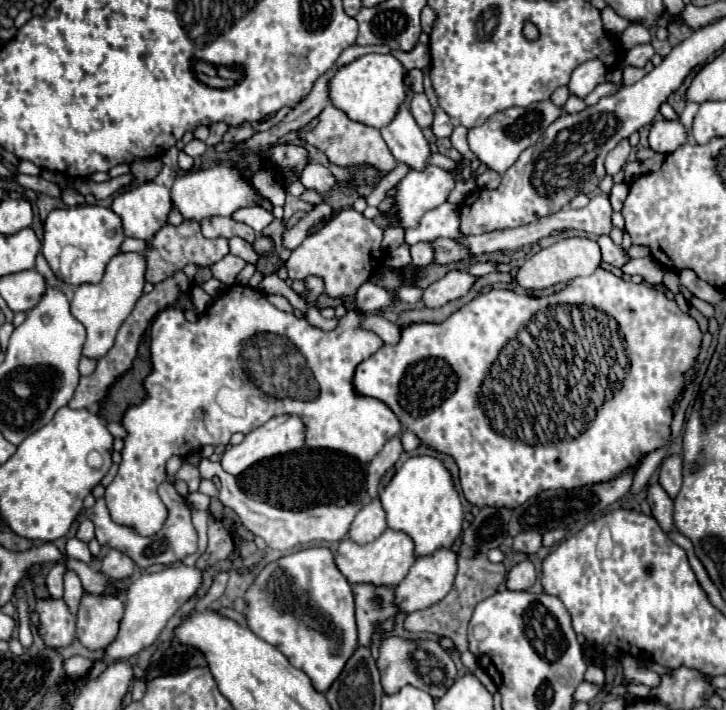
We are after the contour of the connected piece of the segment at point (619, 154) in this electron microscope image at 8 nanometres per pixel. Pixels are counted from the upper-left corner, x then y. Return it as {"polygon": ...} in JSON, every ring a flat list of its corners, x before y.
{"polygon":[[624,138,614,150,608,152,608,156,606,156,606,172,608,172,610,176,618,174,618,172,624,168,624,164,628,162,628,156,630,156,630,144,628,144,628,140]]}

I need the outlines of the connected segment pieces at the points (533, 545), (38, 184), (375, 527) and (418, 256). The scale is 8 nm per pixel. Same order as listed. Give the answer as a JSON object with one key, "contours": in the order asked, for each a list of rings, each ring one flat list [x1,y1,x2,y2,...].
{"contours":[[[530,530,530,532,520,532,514,538,514,550,518,552,536,552,542,546,542,534,538,530]],[[16,174,16,182,24,188,30,188,34,192,42,192,42,194,48,194,48,196,60,196,62,194,62,188,54,182,48,182,44,180,42,176,24,176,24,174]],[[374,498,358,510,350,528,350,538,356,544,366,544,366,542,376,540,376,536,380,536,386,528,388,528,386,512,382,508,382,502]],[[418,242,410,248,414,266,428,266,434,262,434,248,430,242]]]}

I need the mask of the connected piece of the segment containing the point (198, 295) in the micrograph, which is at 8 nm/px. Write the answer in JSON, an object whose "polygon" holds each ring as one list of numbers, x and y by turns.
{"polygon":[[192,288,190,294,192,294,192,302,194,302,198,312,204,312,212,304,212,298,202,288]]}

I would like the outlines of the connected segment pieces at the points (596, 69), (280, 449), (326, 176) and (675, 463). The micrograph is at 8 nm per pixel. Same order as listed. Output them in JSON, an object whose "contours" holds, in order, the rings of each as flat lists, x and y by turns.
{"contours":[[[598,58,580,64,572,72,572,78,570,78,570,84,568,84,570,94,586,98,598,84,602,84,606,80,606,72,608,72,608,66]],[[284,414,284,416,278,416,278,418,272,418,264,426,250,432,244,438,242,444,226,450,224,456,222,456,222,468,226,472,230,472,232,476,238,476,258,460,264,460,264,458,270,458,270,456,276,456,276,454,286,454,286,452,292,452,292,450,300,450,304,446,304,436,306,436,306,426,300,420,300,416]],[[308,162,300,174,300,182,306,186,306,188,316,188,318,192,328,192,332,190,338,180,332,176,332,172,322,166,322,164,316,164,316,162]],[[668,456,660,466,660,484,664,490,674,498,682,486,682,458,680,456]]]}

